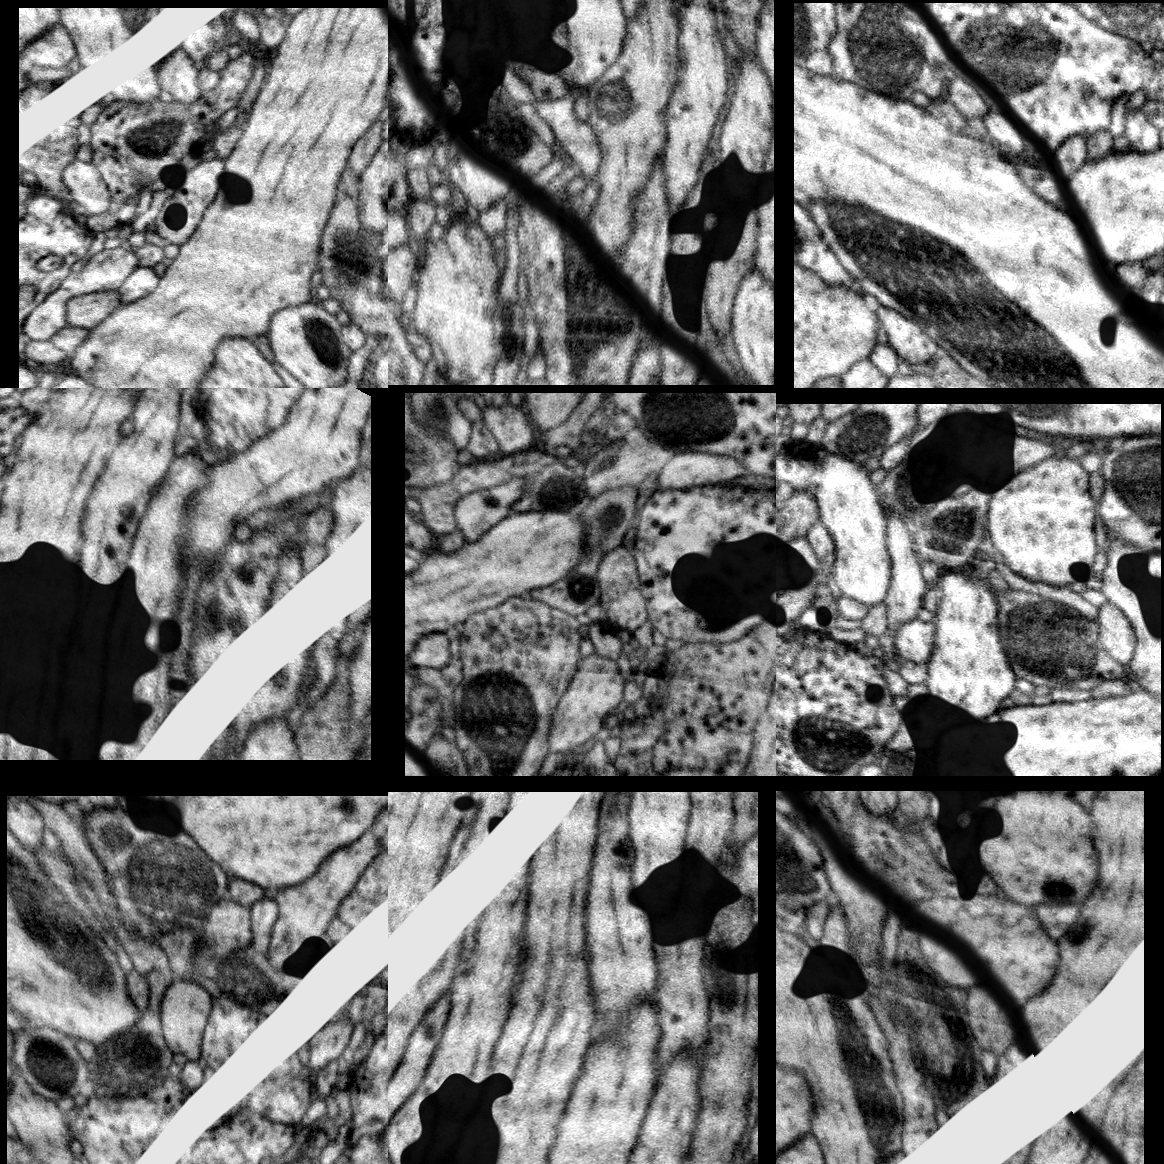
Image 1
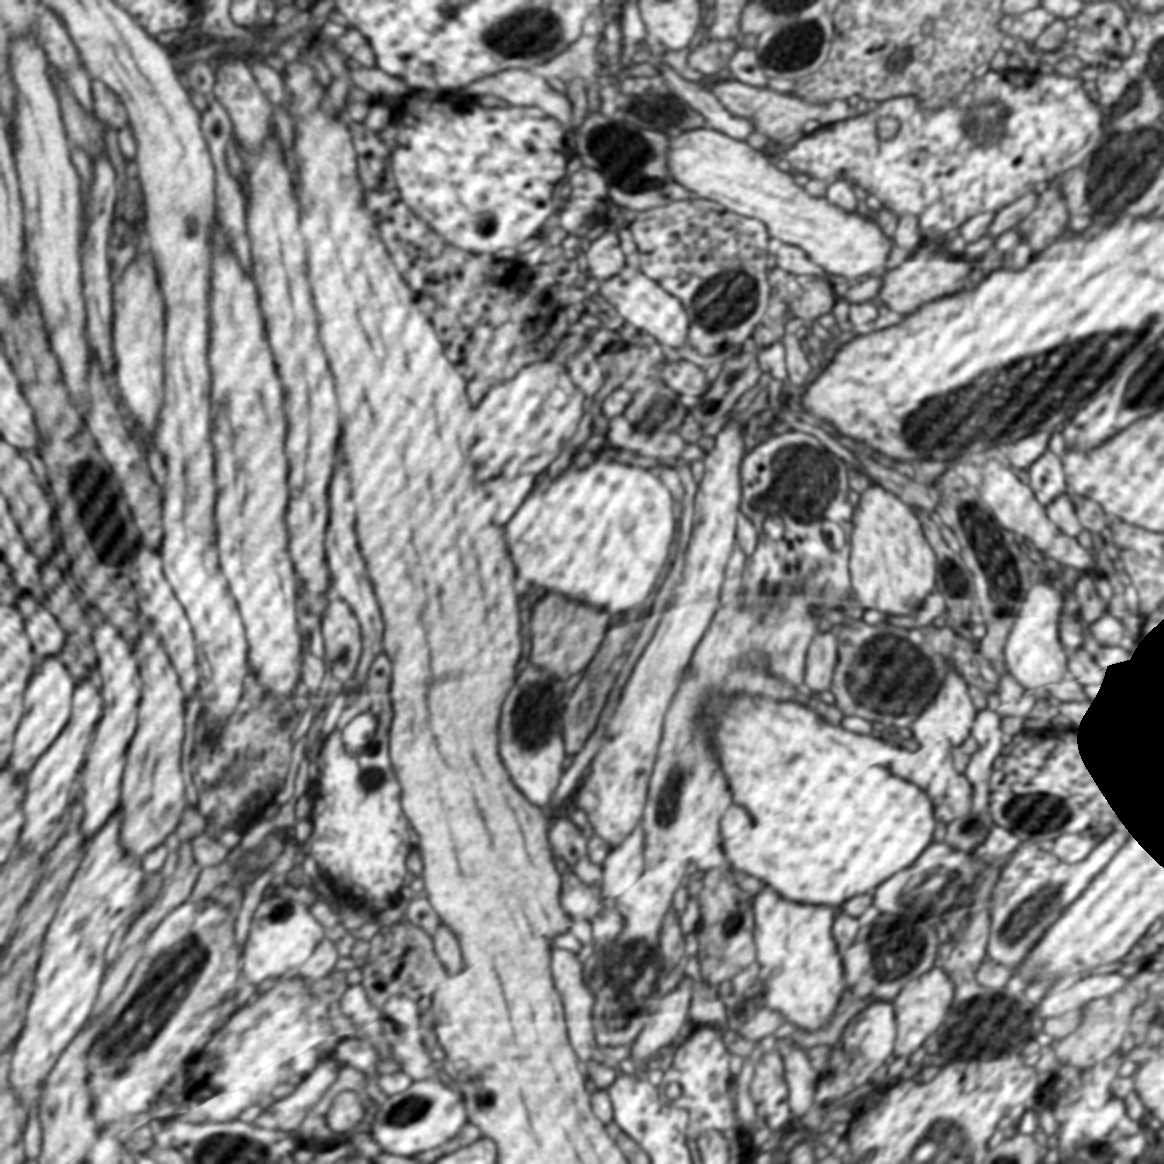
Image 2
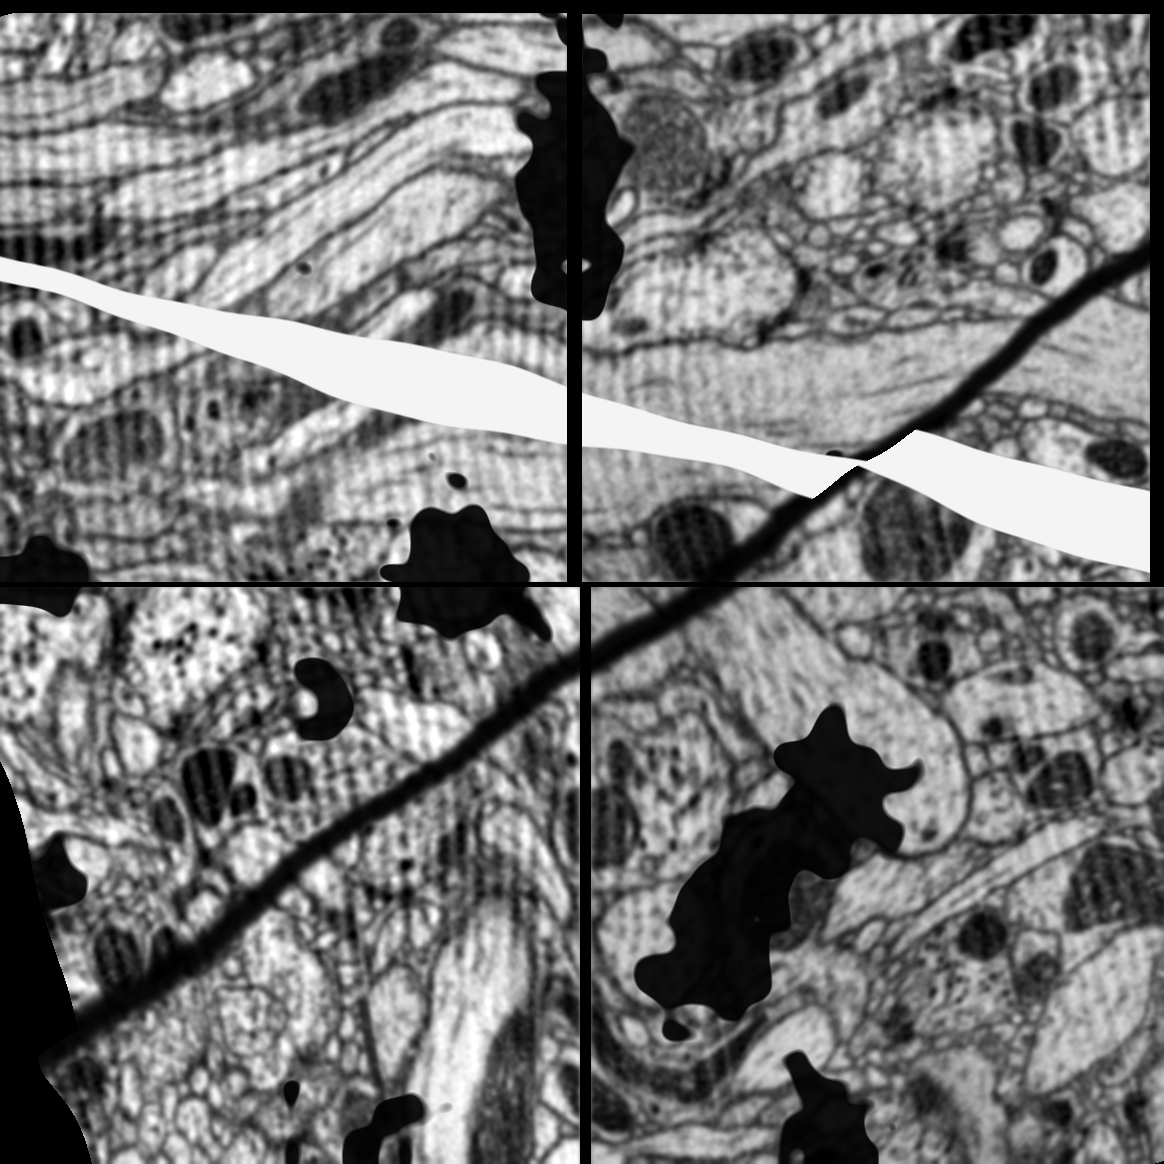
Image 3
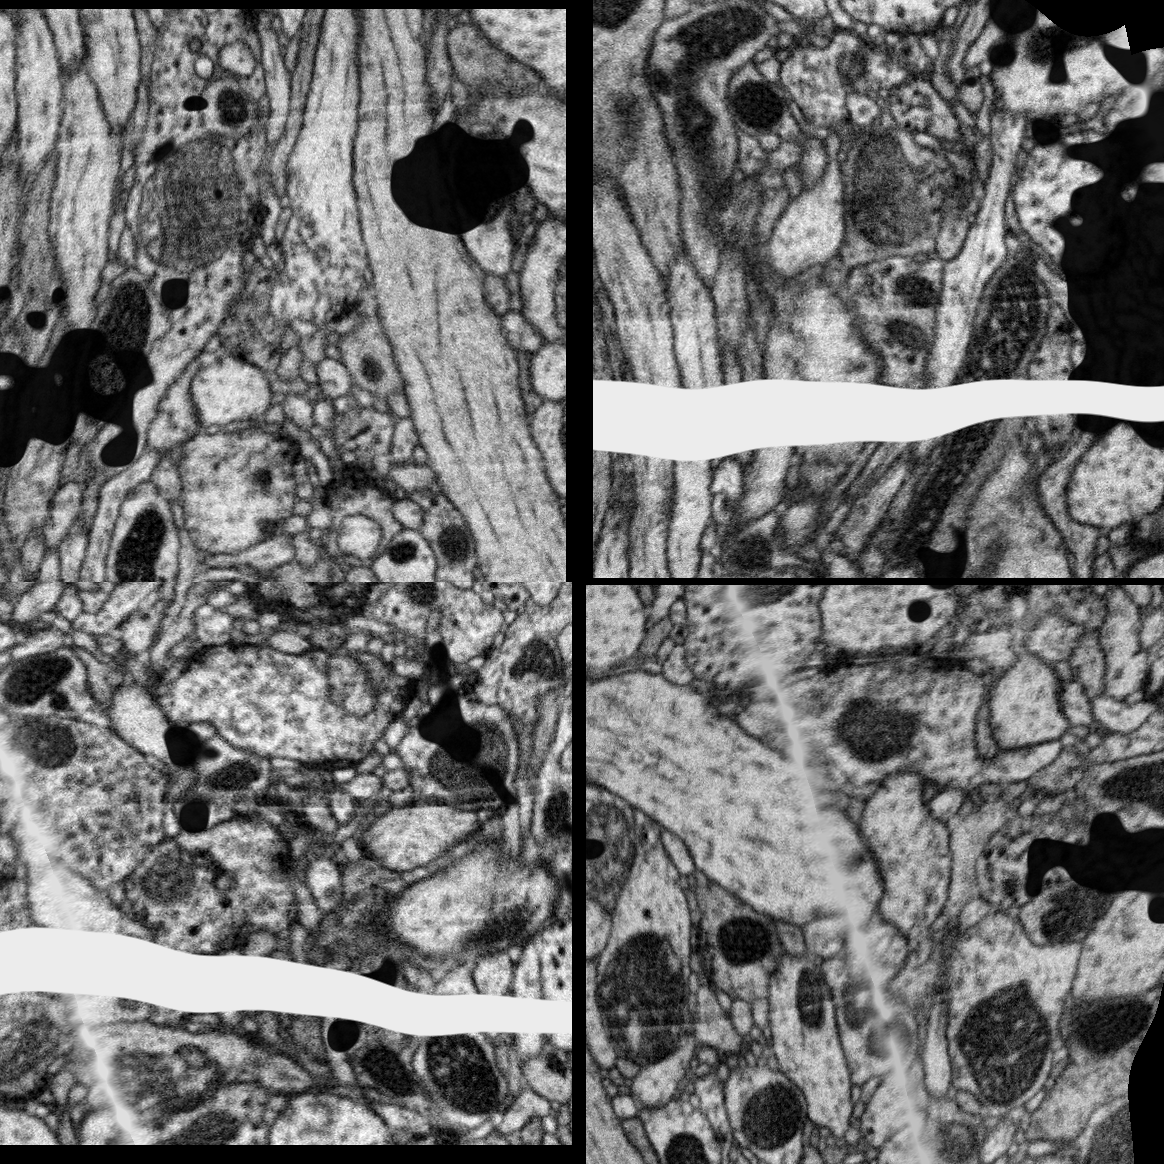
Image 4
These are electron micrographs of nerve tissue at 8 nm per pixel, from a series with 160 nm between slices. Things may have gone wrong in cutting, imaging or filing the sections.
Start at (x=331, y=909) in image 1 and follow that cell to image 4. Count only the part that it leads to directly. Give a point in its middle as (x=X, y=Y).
(x=801, y=1019)

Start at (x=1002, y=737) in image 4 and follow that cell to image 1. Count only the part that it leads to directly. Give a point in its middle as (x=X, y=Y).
(x=852, y=514)

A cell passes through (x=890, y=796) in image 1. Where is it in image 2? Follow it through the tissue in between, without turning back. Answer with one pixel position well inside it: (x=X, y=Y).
(x=683, y=377)

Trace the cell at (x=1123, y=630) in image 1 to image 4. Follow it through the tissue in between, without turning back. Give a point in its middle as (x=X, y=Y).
(x=759, y=718)

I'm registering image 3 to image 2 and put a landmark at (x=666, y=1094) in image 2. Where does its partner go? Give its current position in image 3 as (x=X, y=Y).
(x=1028, y=552)

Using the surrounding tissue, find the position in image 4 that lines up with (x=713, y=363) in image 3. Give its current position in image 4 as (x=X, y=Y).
(x=371, y=231)

